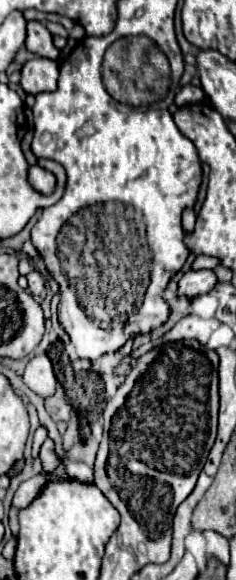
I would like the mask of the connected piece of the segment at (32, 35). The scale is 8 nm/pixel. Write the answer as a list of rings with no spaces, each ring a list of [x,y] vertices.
[[[28,21],[26,25],[26,49],[38,57],[46,57],[52,61],[60,59],[60,51],[52,43],[52,35],[40,21]]]

